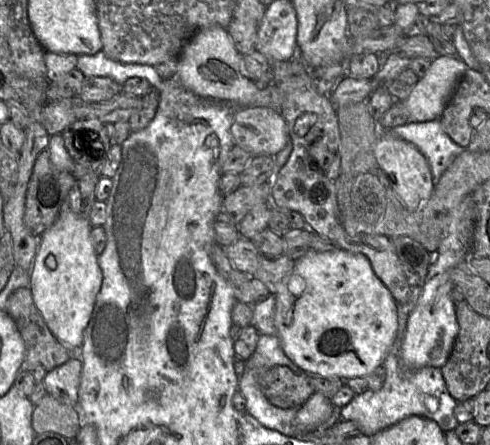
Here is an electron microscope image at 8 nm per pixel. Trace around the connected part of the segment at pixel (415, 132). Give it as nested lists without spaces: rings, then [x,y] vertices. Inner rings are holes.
[[[439,120],[409,122],[388,131],[420,150],[430,166],[435,182],[464,150],[449,137]]]

